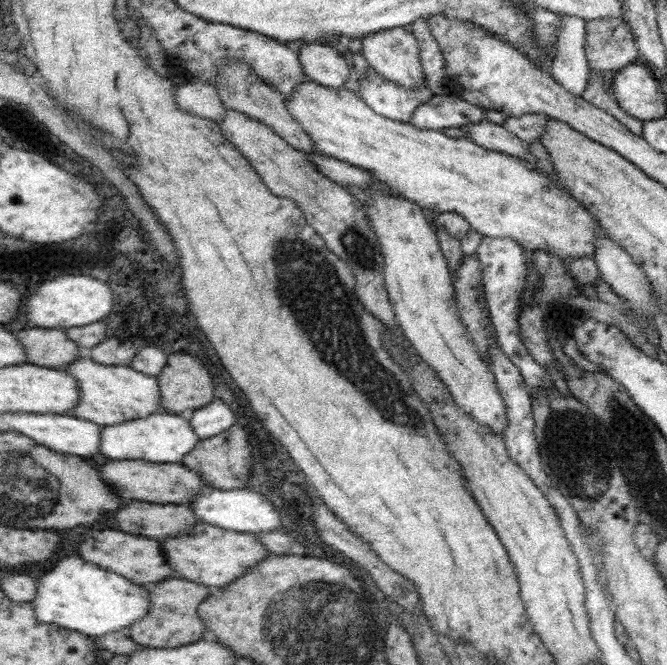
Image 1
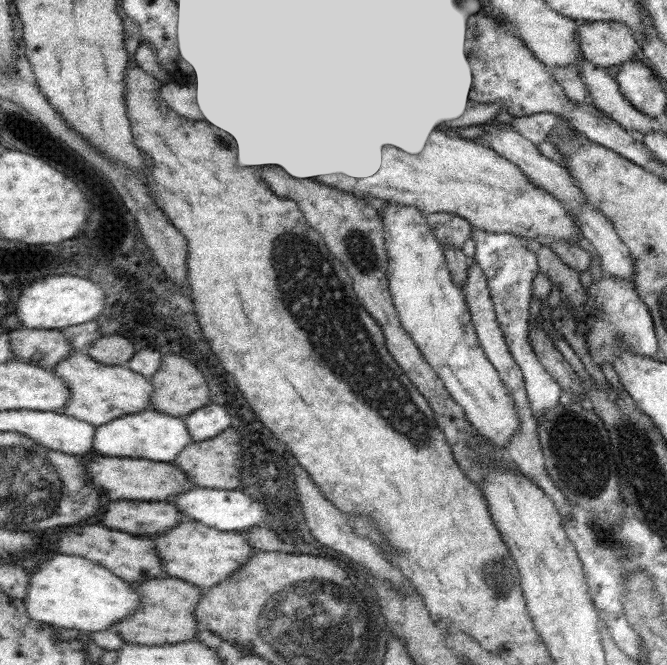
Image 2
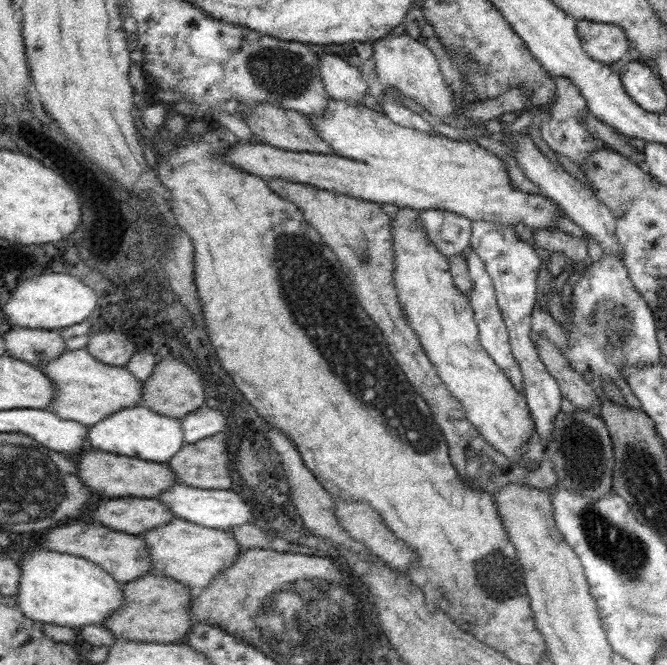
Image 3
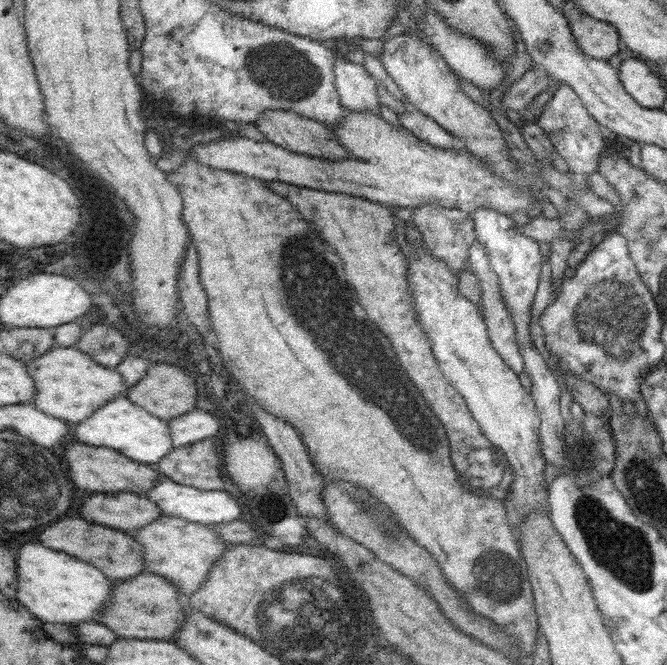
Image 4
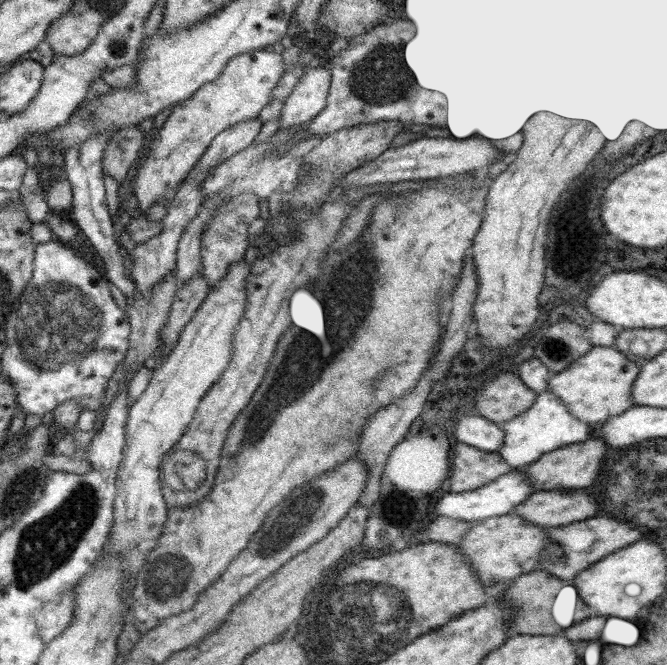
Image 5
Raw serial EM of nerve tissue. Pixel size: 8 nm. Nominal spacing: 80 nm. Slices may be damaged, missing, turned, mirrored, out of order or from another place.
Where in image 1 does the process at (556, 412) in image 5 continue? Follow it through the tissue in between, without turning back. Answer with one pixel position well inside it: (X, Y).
(163, 438)

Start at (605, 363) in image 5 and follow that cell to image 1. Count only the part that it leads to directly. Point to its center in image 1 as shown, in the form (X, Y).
(110, 396)

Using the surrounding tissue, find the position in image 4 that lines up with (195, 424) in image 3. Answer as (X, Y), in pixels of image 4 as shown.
(192, 423)

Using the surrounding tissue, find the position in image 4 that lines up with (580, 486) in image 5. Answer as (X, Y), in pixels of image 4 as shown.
(82, 484)

